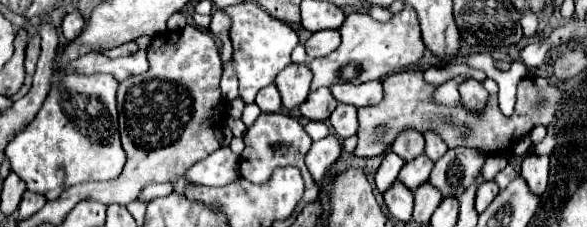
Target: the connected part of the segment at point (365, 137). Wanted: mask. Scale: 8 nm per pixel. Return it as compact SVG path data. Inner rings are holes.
M420 69L394 73L394 75L388 75L386 79L394 79L394 89L384 87L384 99L378 105L358 109L358 123L360 123L358 125L358 147L354 151L354 155L358 155L358 157L374 157L374 155L386 153L386 149L394 143L398 133L402 133L406 129L414 129L420 133L432 131L438 137L442 137L442 141L448 145L448 149L470 147L480 153L486 153L486 155L494 155L494 153L502 155L502 153L510 151L514 147L514 143L520 137L528 135L536 125L544 125L544 127L554 125L556 115L562 109L562 101L566 99L564 91L558 89L556 85L538 87L532 79L522 79L518 83L514 113L510 117L506 117L498 107L496 95L490 95L488 103L478 111L466 109L462 105L462 101L456 107L446 107L446 105L434 103L432 95L436 91L436 85L426 83ZM542 97L548 97L550 103L544 109L538 109L536 103Z

